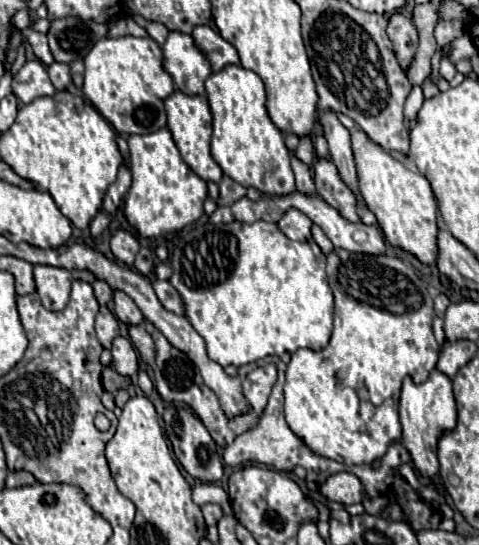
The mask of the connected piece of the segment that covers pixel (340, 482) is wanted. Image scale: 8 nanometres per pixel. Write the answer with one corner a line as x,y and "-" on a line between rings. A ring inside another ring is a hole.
335,473
321,485
321,495
341,505
353,505
363,501
363,485
353,473

